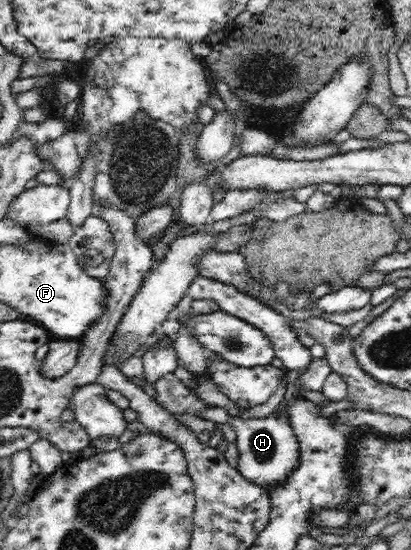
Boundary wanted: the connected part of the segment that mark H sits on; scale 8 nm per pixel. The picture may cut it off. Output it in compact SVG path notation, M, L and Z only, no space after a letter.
M290 399L286 404L282 404L282 411L275 410L265 418L242 418L232 417L226 409L220 406L212 406L202 412L201 418L212 422L228 423L232 425L237 435L237 448L239 450L237 469L248 482L261 486L268 492L272 492L272 486L280 486L282 482L288 480L288 476L300 466L300 443L288 417Z

